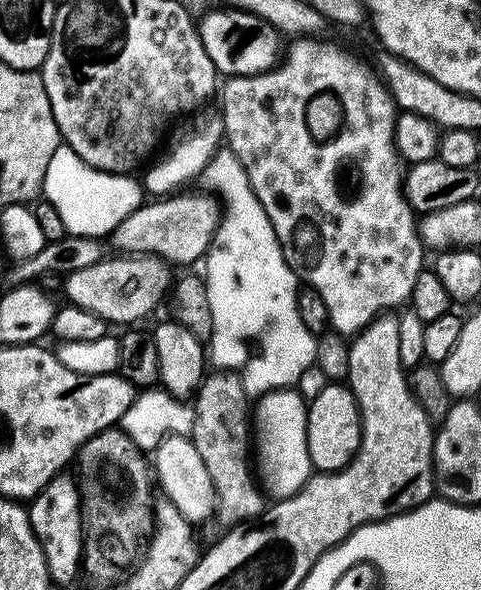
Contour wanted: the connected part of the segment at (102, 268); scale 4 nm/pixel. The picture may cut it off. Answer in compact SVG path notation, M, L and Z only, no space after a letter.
M119 254L118 259L103 257L98 263L88 265L87 268L72 272L65 276L66 299L65 302L72 307L88 309L88 313L96 313L107 324L126 323L122 325L134 325L137 319L142 319L158 302L165 300L167 293L171 290L174 273L171 266L155 255L124 255Z

